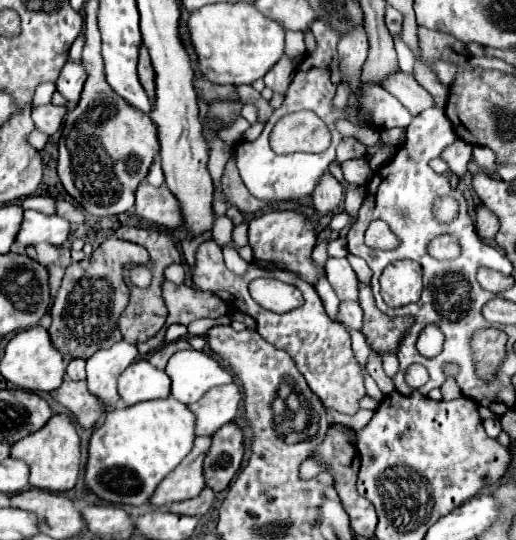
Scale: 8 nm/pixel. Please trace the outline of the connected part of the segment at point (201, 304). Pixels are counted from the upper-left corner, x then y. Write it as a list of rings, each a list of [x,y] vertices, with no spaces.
[[[164,282],[162,286],[162,296],[166,302],[168,309],[168,316],[163,328],[147,341],[145,345],[145,352],[148,353],[155,350],[164,343],[164,336],[167,328],[172,324],[188,324],[192,320],[198,318],[220,318],[224,314],[228,314],[226,304],[208,292],[200,292],[188,286],[176,286],[172,282]]]

